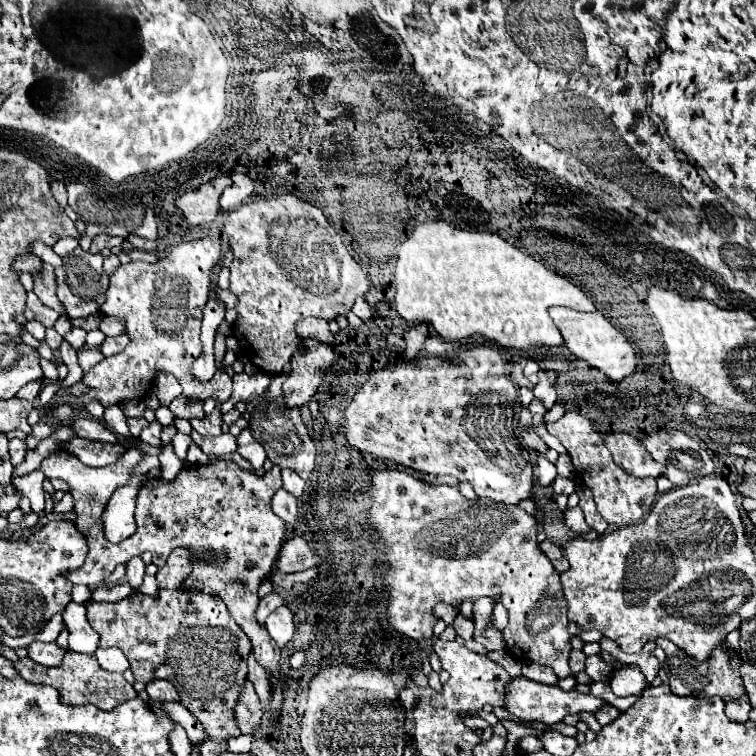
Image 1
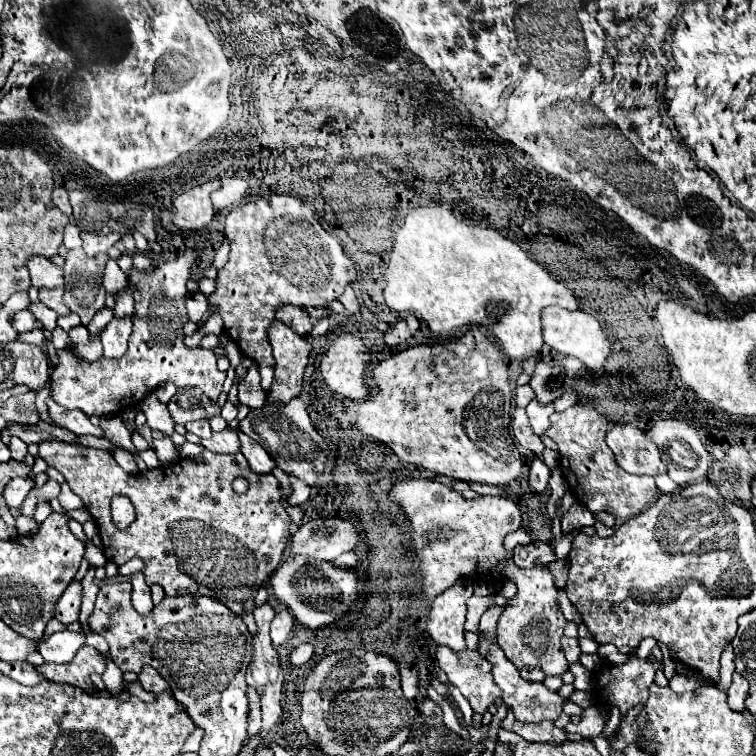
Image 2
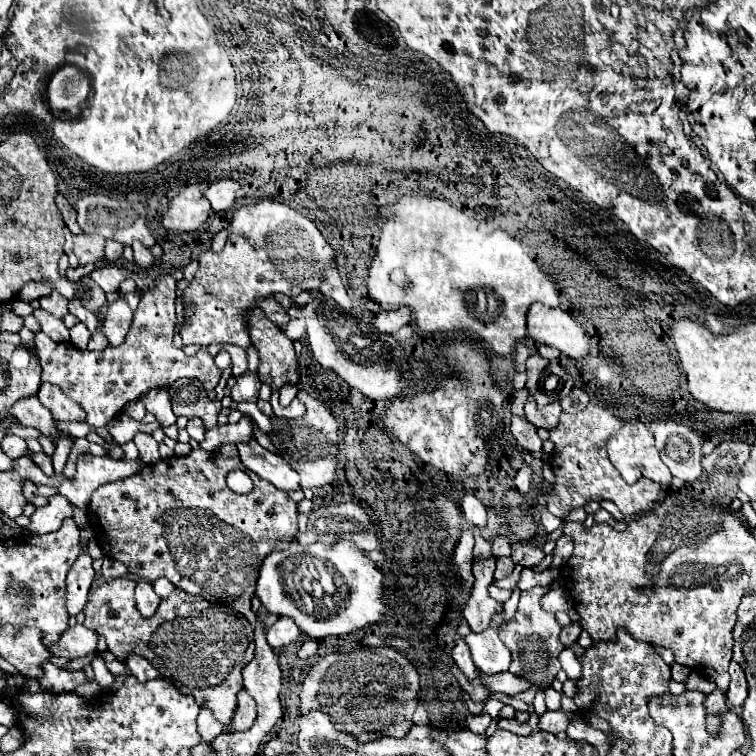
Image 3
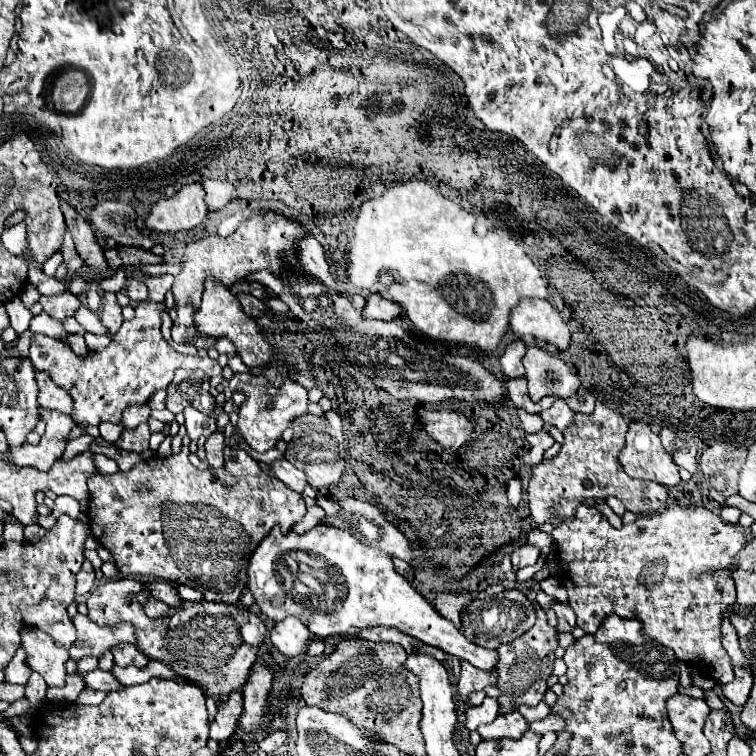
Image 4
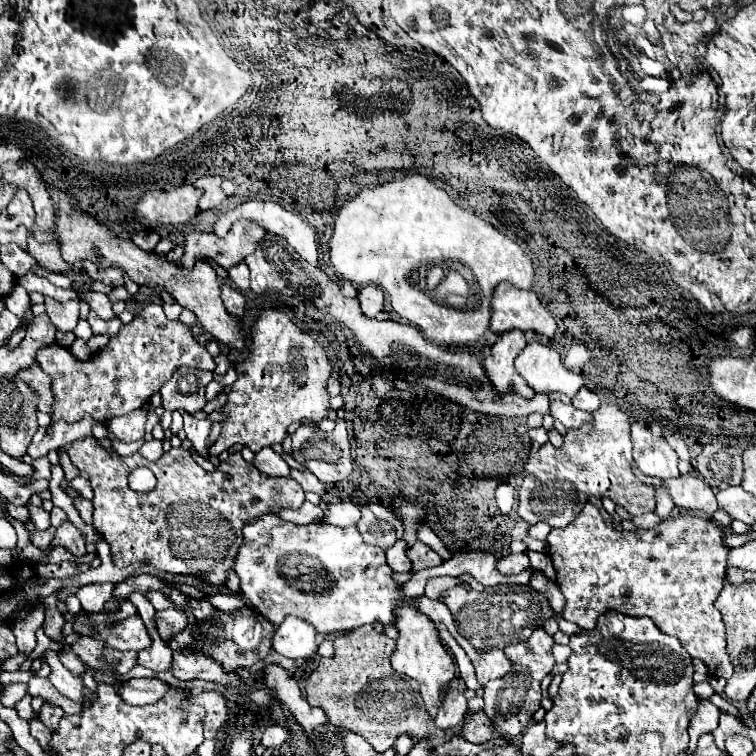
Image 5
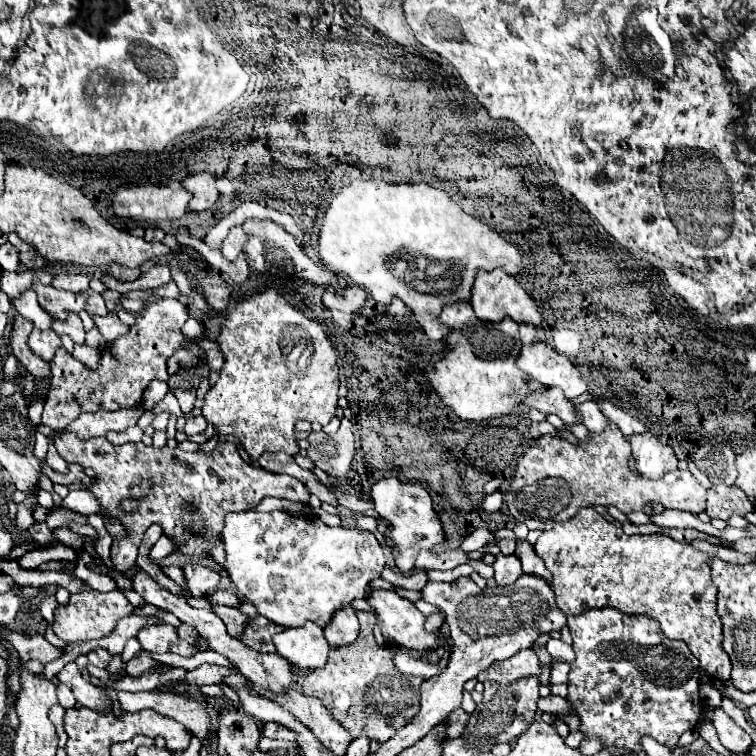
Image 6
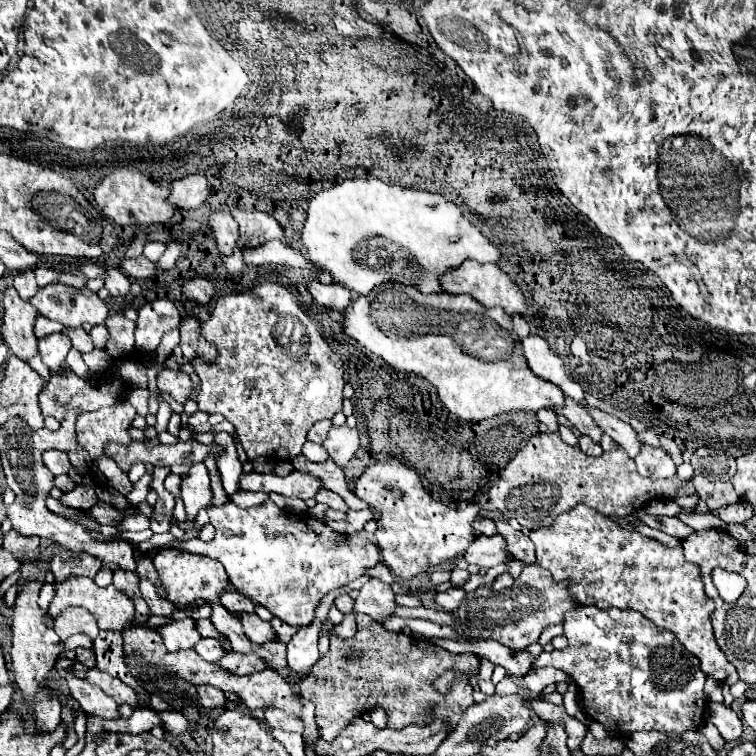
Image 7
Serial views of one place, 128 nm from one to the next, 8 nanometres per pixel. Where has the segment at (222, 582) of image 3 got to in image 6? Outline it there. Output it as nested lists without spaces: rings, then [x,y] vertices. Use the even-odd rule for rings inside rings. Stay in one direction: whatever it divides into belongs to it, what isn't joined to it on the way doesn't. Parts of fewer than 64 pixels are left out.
[[[64,432],[54,438],[54,446],[66,462],[94,470],[94,480],[88,490],[100,502],[102,512],[120,520],[126,528],[126,534],[112,542],[110,556],[112,564],[120,572],[126,572],[136,564],[138,546],[150,524],[160,524],[162,534],[176,544],[176,550],[192,560],[204,560],[210,558],[212,546],[222,540],[220,532],[224,528],[226,514],[254,510],[264,496],[292,502],[308,502],[310,498],[304,482],[286,474],[272,474],[250,466],[240,458],[238,448],[232,442],[220,442],[212,454],[202,454],[168,446],[156,450],[142,442],[114,446],[106,438],[80,440],[78,436],[72,436],[72,432]],[[142,478],[150,480],[150,488],[144,496],[136,498],[130,488],[140,484]],[[124,500],[138,502],[138,508],[134,512],[122,512],[120,504]]]

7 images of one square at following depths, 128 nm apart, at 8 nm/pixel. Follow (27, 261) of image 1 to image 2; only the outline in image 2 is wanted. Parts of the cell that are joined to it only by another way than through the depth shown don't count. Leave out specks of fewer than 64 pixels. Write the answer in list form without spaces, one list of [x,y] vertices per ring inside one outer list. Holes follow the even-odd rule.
[[[32,256],[26,262],[26,268],[32,278],[32,286],[36,288],[54,288],[54,286],[64,286],[64,274],[62,268],[54,266],[48,258],[44,256]]]

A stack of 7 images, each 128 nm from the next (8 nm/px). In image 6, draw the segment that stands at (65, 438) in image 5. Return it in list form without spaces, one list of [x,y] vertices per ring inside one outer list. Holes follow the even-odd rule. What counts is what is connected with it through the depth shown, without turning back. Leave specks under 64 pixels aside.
[[[142,406],[116,412],[98,410],[92,414],[80,414],[66,430],[80,436],[80,440],[88,440],[92,436],[104,436],[108,430],[126,430],[128,426],[136,424],[142,414],[144,414]]]

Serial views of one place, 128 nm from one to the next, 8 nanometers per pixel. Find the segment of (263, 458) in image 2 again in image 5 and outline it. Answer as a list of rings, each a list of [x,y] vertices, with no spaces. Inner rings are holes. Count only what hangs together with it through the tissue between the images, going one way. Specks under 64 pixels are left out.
[[[290,470],[290,478],[294,478],[304,492],[314,492],[318,496],[324,496],[326,494],[326,488],[324,484],[310,472],[310,470]]]

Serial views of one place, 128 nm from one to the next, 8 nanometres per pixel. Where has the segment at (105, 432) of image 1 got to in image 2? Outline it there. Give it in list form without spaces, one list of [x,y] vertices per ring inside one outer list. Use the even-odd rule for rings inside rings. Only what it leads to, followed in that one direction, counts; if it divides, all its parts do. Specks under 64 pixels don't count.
[[[52,398],[46,400],[46,406],[48,406],[48,412],[50,412],[50,418],[54,420],[54,424],[58,424],[60,428],[66,428],[74,434],[86,434],[86,436],[96,436],[96,438],[104,438],[104,430],[100,426],[94,426],[90,422],[90,418],[80,412],[80,410],[66,410],[66,408],[60,408]]]

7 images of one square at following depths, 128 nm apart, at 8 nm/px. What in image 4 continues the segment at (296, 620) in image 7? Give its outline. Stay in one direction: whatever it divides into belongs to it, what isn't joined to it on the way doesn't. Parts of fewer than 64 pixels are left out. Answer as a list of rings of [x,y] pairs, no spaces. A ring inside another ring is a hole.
[[[314,526],[302,536],[294,532],[284,536],[280,528],[274,528],[252,554],[248,578],[248,590],[254,594],[262,614],[274,622],[280,622],[286,616],[296,616],[316,638],[336,634],[348,636],[364,628],[386,626],[398,628],[400,632],[436,646],[458,660],[468,660],[480,670],[490,670],[498,664],[496,650],[470,642],[394,570],[388,554],[360,544],[360,540],[348,530]]]

